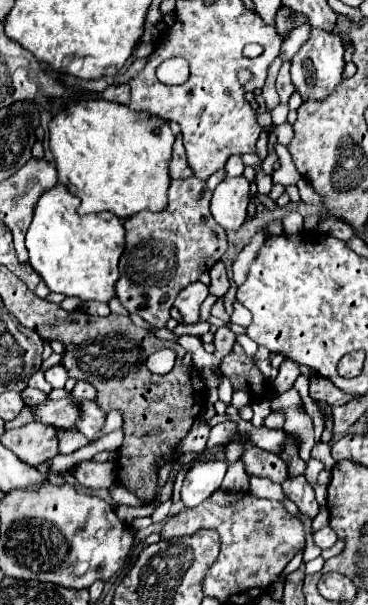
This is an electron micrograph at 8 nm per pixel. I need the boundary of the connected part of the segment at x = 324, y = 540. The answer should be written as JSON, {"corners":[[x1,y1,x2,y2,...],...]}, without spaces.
{"corners":[[322,527,318,531,314,531,314,543,320,547,320,549,328,549,336,543,336,533,330,529,330,527]]}

